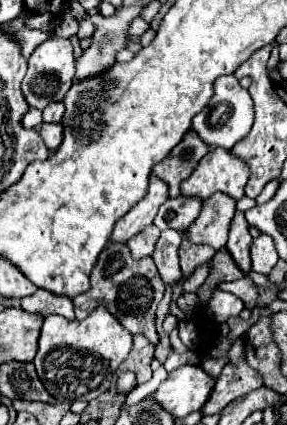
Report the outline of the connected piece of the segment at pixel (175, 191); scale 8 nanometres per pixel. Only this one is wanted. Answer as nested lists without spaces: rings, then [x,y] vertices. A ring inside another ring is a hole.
[[[188,131],[180,145],[172,149],[172,153],[160,161],[154,169],[152,175],[160,177],[162,181],[168,181],[170,187],[170,197],[180,195],[180,183],[190,177],[198,161],[210,151],[210,145],[200,141],[200,135],[196,131]]]

